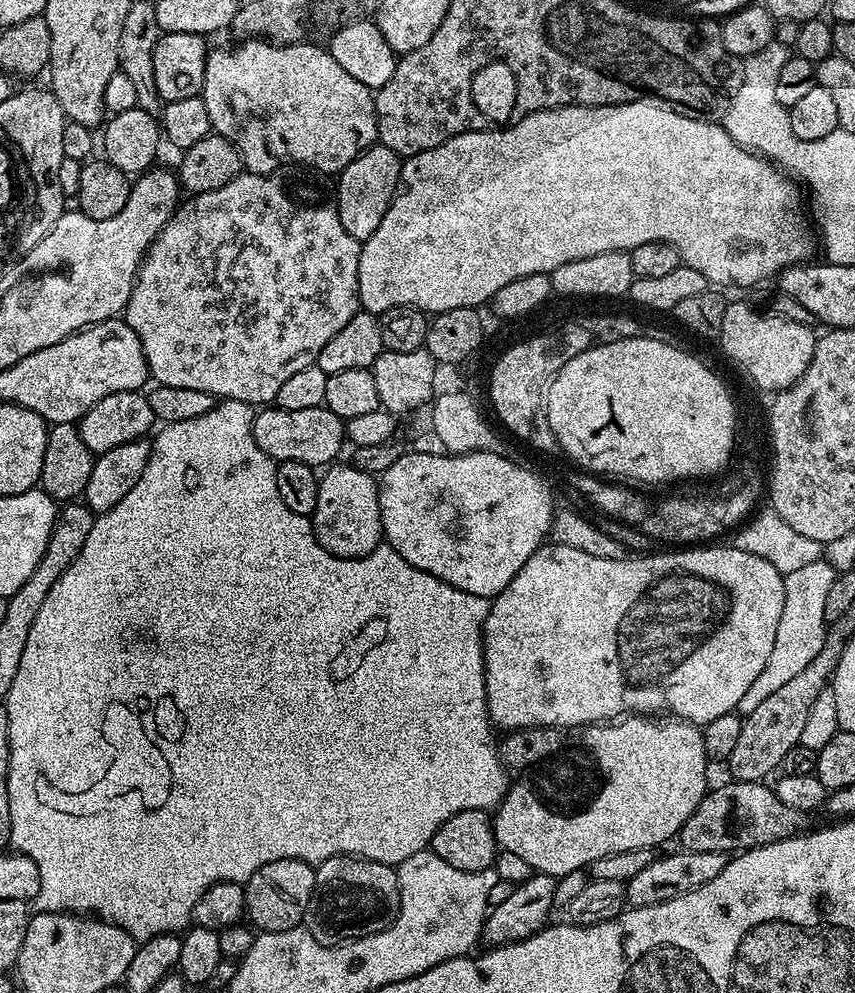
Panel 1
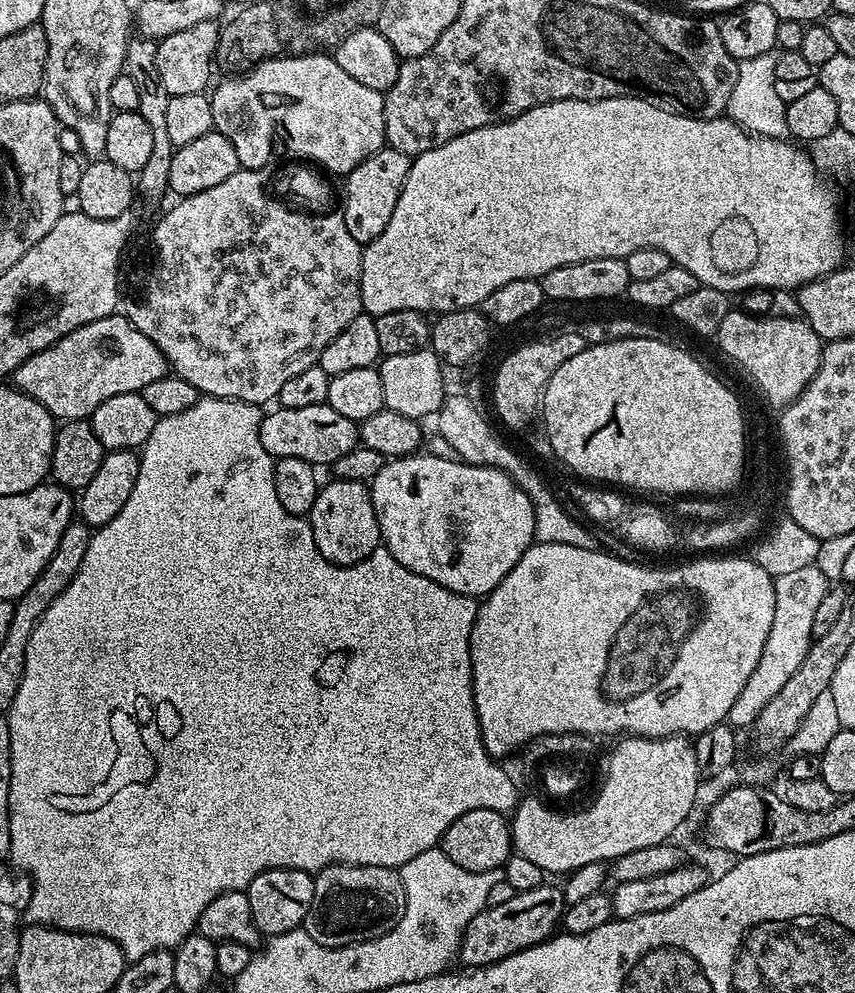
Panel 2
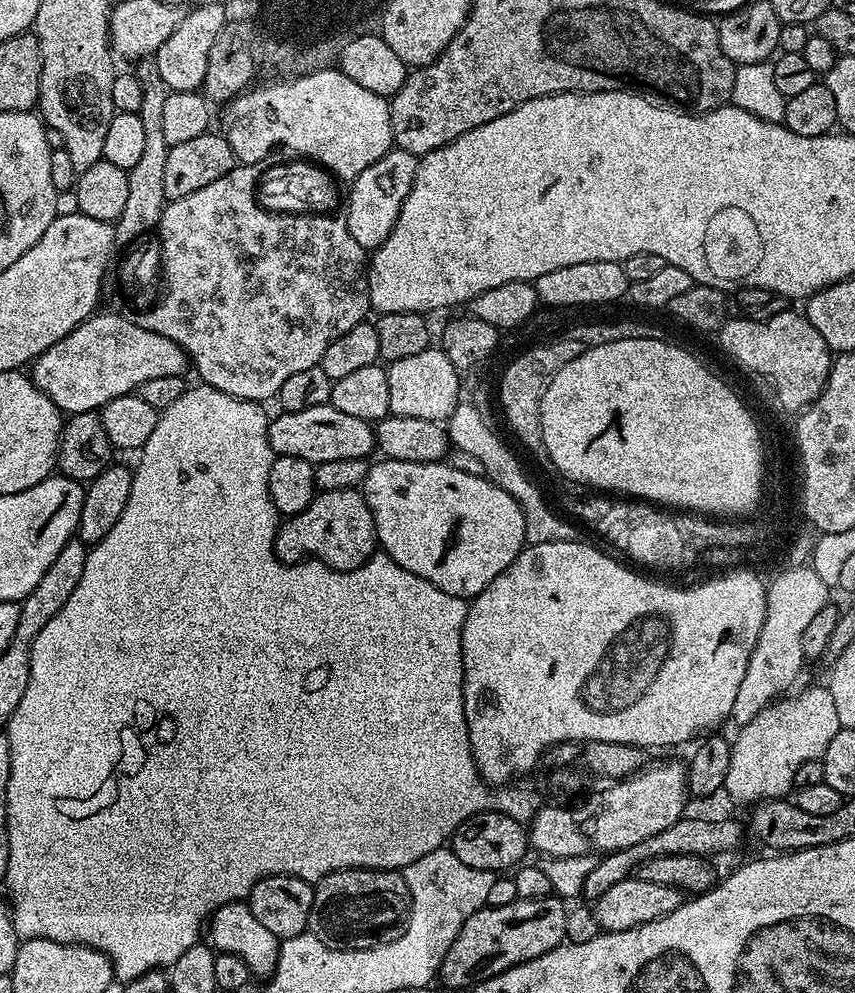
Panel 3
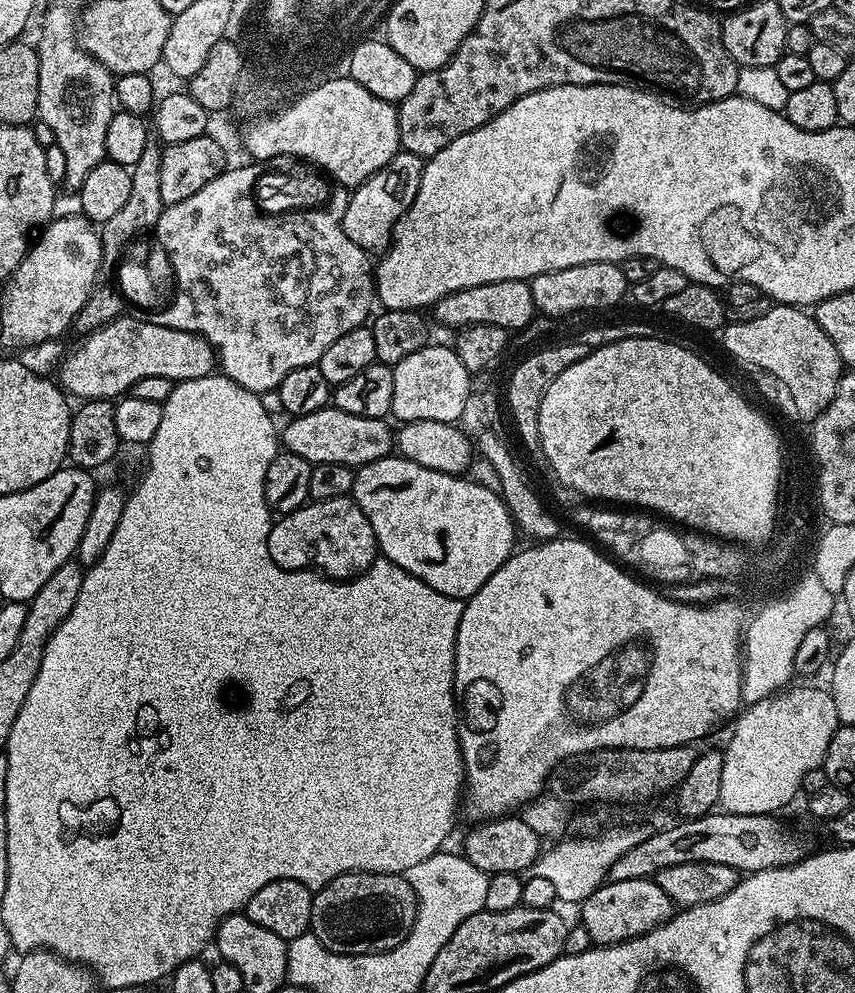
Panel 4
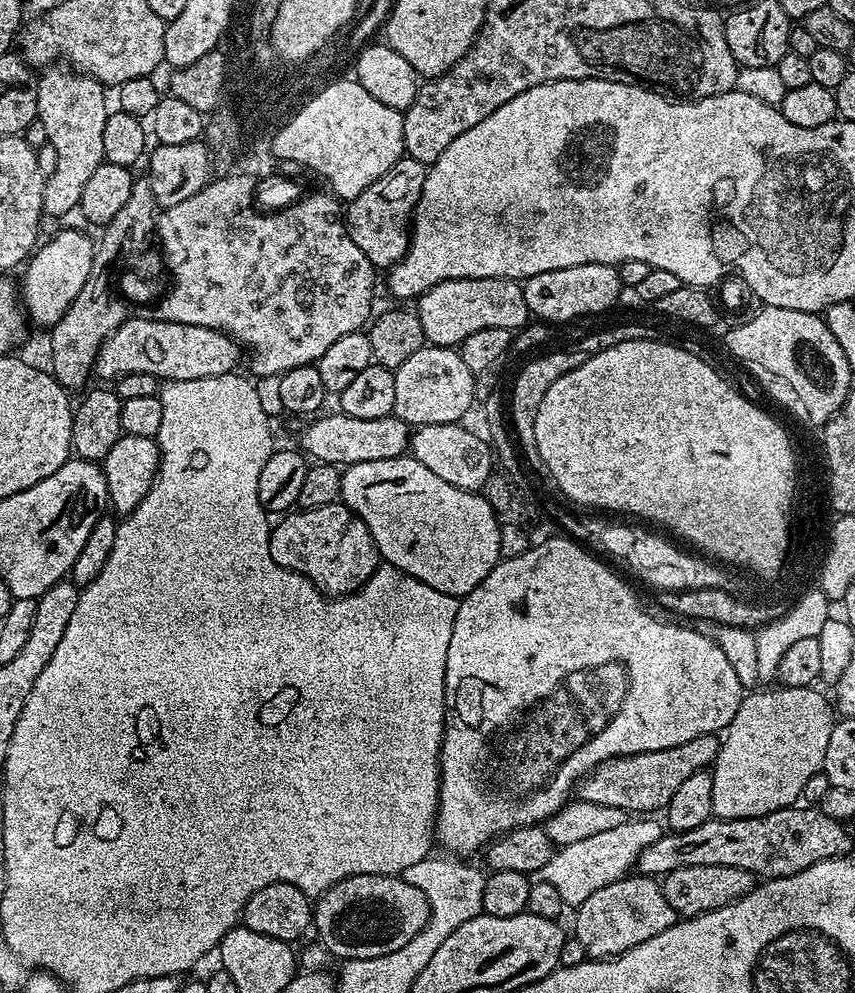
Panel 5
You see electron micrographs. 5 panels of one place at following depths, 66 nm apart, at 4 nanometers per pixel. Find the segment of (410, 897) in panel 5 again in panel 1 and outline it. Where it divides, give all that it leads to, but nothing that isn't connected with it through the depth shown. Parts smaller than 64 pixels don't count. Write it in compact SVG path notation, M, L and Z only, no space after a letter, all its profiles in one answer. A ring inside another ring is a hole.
M335 856L326 858L315 865L316 885L310 898L306 927L309 934L323 944L346 944L350 940L366 938L378 934L392 925L400 912L400 883L396 877L396 868L391 864L361 860L359 856Z

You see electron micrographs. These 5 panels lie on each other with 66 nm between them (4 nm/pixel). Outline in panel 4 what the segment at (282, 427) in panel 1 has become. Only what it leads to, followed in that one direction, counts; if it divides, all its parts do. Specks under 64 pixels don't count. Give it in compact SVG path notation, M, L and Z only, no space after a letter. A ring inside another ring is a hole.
M329 406L314 410L314 414L294 416L282 428L282 444L287 451L306 458L309 464L345 464L357 469L361 464L369 464L389 455L394 448L394 428L387 419L358 418L358 414L346 414L346 410Z

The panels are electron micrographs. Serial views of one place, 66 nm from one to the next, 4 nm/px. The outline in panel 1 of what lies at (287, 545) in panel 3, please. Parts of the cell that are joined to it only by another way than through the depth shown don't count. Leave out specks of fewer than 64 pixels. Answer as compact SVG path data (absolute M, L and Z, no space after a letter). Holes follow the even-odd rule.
M336 462L327 469L325 476L319 477L318 502L311 514L312 529L321 544L332 556L343 560L357 560L374 549L381 547L384 527L382 526L382 514L380 513L380 485L377 477L369 472L358 470L350 462Z

